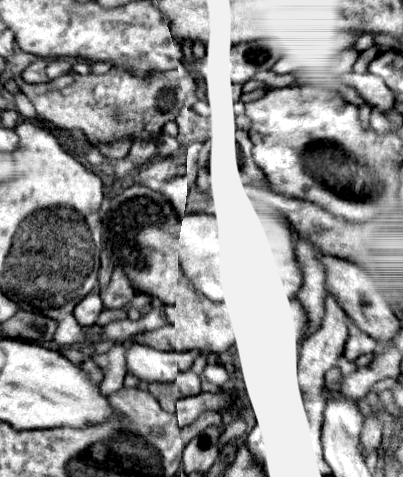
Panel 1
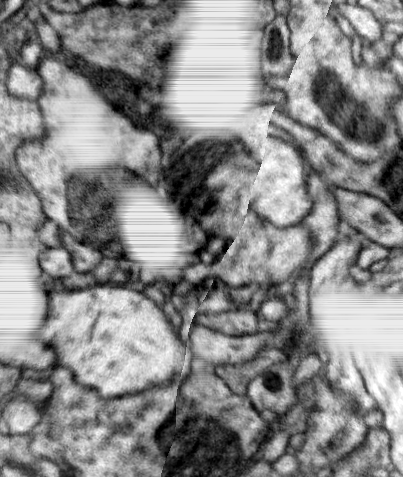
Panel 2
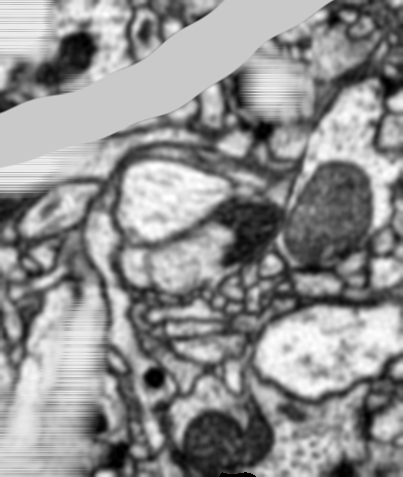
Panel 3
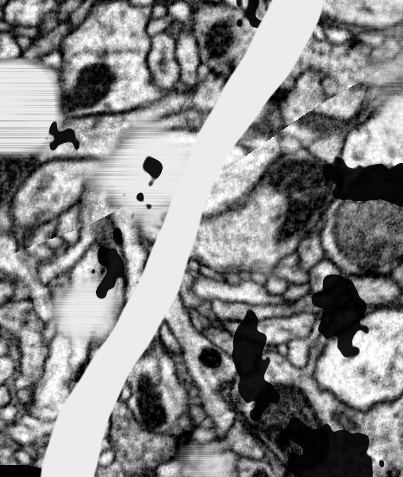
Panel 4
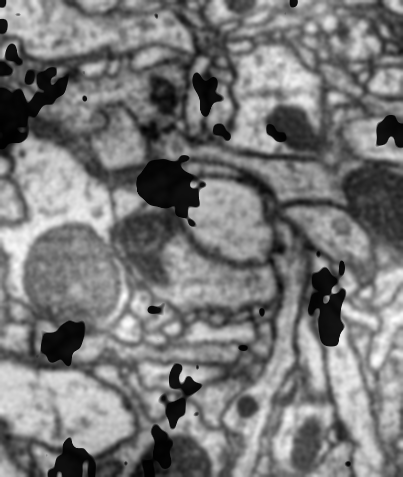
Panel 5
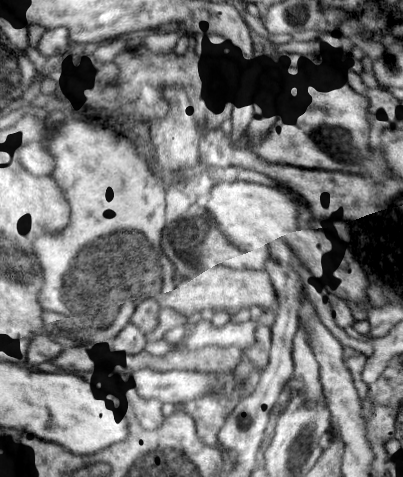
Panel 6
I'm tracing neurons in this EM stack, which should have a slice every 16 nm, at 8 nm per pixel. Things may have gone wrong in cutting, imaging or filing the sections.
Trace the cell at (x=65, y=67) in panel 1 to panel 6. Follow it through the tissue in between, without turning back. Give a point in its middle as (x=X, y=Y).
(x=111, y=48)

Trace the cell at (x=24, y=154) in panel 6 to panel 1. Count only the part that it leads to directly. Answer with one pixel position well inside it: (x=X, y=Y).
(x=3, y=140)

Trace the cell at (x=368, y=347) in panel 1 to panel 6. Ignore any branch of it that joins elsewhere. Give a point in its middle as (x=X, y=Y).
(x=342, y=315)

